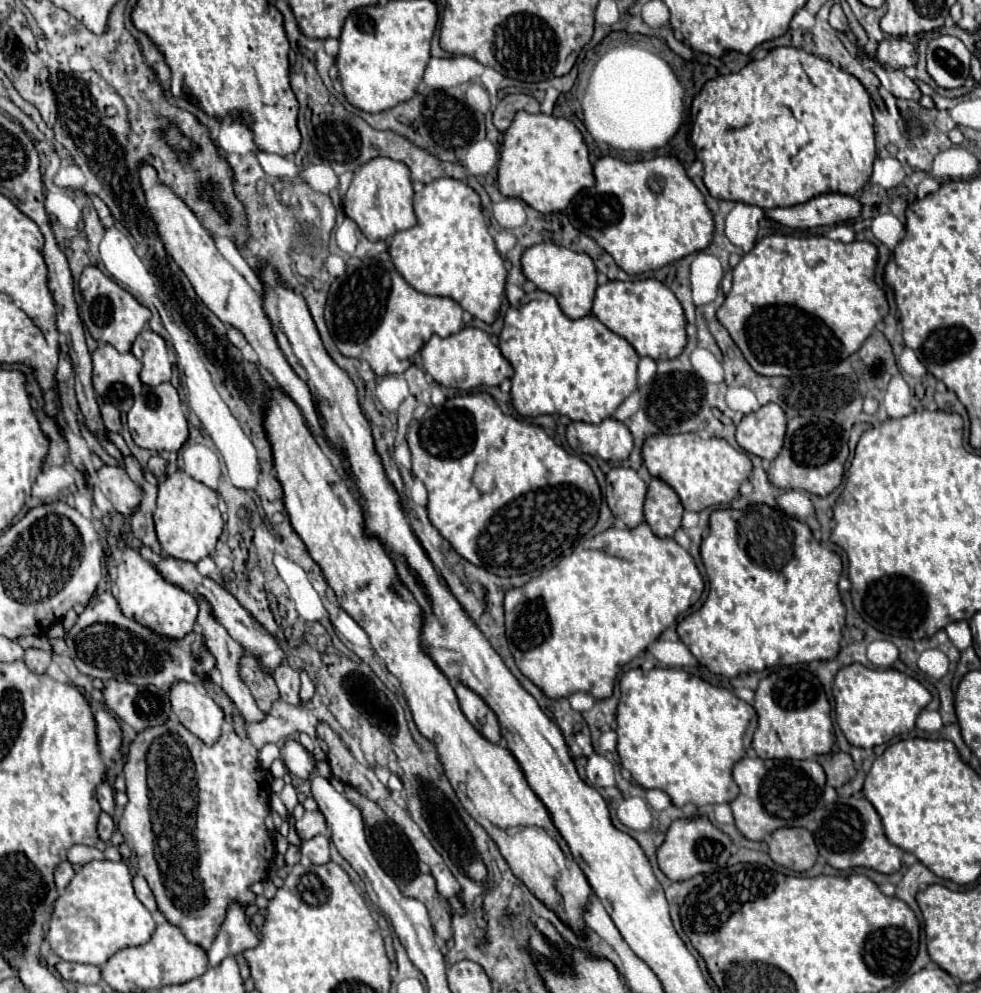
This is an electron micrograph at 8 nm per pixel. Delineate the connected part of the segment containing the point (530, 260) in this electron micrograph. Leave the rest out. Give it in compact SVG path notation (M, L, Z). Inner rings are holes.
M539 243L539 245L529 247L523 253L521 267L523 267L523 275L531 283L535 283L541 291L551 293L557 299L561 311L569 319L581 319L591 313L593 295L597 289L597 271L595 271L595 265L589 255L575 253L575 251L559 247L555 243Z

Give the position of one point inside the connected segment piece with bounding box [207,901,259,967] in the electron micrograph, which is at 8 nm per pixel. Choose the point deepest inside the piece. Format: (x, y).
(235, 935)

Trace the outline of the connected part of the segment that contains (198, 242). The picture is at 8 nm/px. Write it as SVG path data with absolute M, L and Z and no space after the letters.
M141 163L139 165L139 181L141 181L141 189L145 193L145 201L147 201L147 209L157 225L159 237L167 249L167 253L173 257L173 261L181 267L181 271L187 275L187 279L191 281L195 293L199 295L199 299L225 323L231 325L235 329L239 329L245 339L249 341L249 345L255 349L255 353L259 355L259 363L261 367L265 367L277 381L277 385L299 405L299 409L303 411L309 427L313 433L323 435L319 421L317 421L317 411L309 393L309 387L305 381L301 381L297 377L297 373L291 369L291 365L287 363L285 355L281 353L275 335L271 331L271 323L263 311L263 301L259 297L257 291L251 289L251 285L243 279L241 273L235 271L235 267L217 251L211 235L207 233L207 229L199 223L199 219L195 217L195 213L173 193L171 187L167 187L165 183L161 183L157 179L157 171L155 167Z

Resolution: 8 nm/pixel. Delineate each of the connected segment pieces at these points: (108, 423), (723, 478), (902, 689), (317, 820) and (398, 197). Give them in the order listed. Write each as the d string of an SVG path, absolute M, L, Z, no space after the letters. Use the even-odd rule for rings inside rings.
M103 403L103 405L99 407L99 411L101 411L101 419L103 419L103 425L105 425L107 431L113 431L113 433L121 431L119 409L115 409L115 407L109 405L109 403Z
M697 433L653 435L643 443L643 465L651 477L673 487L685 511L703 511L711 505L723 505L737 497L741 483L751 473L751 459L733 449L725 439L703 439Z
M861 663L839 669L833 683L835 721L845 739L863 749L887 743L897 735L905 735L915 727L915 719L931 701L931 693L913 677L895 669L869 669Z
M319 811L313 813L305 813L301 819L295 821L295 829L301 841L311 839L315 835L323 835L327 833L327 825L325 825L325 817Z
M377 157L365 163L353 177L345 197L343 197L343 209L349 219L353 219L361 233L371 241L385 241L393 237L393 233L409 229L415 225L415 213L413 213L413 187L407 165L401 161L393 161L387 157Z

